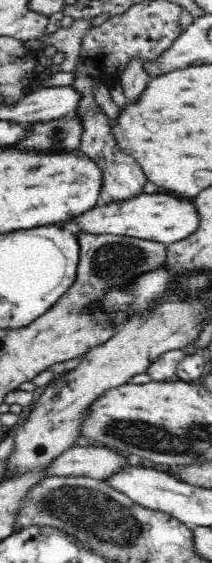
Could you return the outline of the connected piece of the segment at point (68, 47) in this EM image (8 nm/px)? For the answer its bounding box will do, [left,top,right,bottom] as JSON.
[25,20,89,72]

